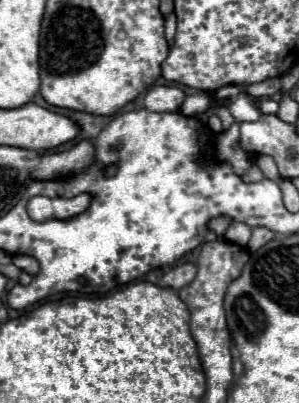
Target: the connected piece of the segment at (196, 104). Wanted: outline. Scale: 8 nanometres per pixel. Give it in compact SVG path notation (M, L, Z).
M198 92L198 94L192 94L186 98L184 106L182 106L182 114L184 116L194 116L198 112L204 112L208 110L210 106L210 94L208 92Z

